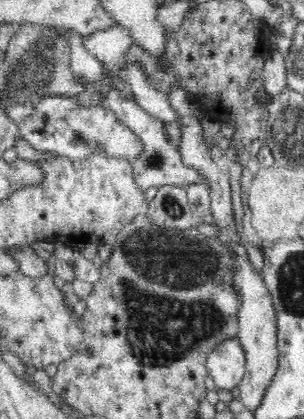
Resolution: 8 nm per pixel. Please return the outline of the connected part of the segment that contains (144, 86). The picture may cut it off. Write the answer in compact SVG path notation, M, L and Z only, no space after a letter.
M137 66L120 69L119 76L125 81L128 81L132 86L132 91L140 104L146 111L150 112L156 119L164 121L166 124L180 122L182 114L176 110L161 93L157 93L151 86L151 83L145 79L145 75L141 73Z

